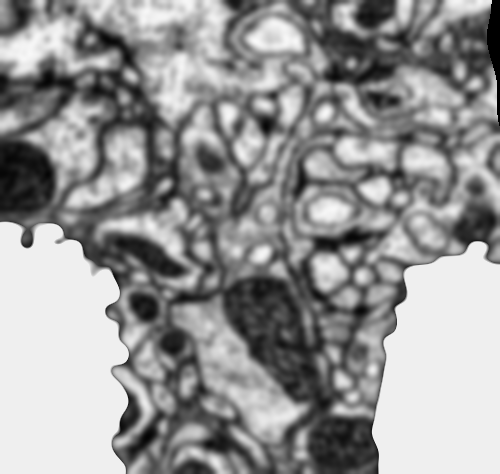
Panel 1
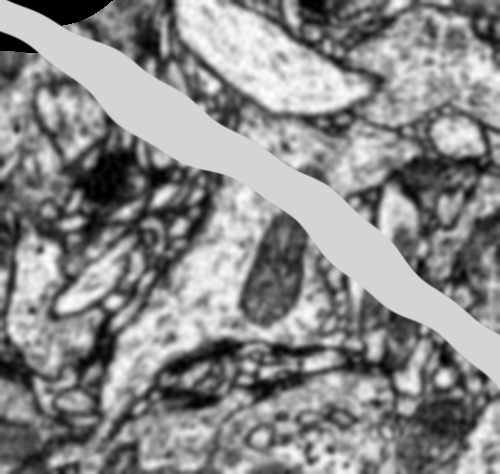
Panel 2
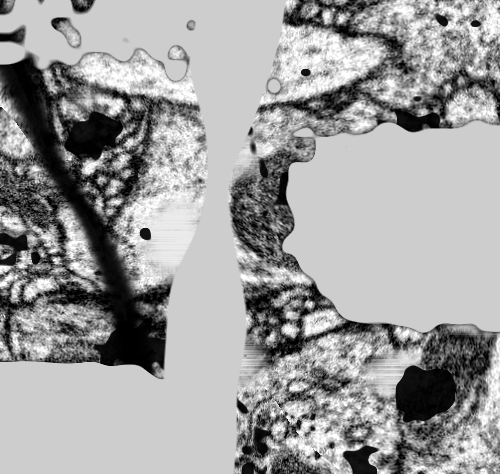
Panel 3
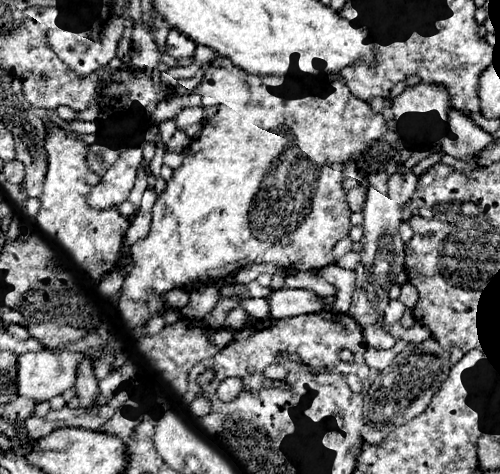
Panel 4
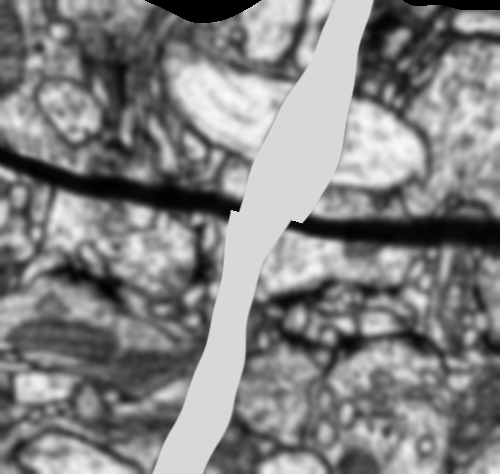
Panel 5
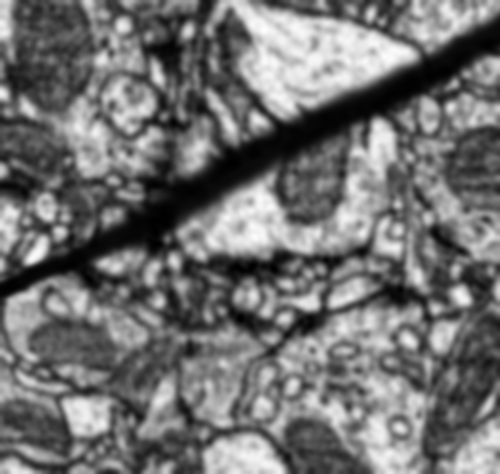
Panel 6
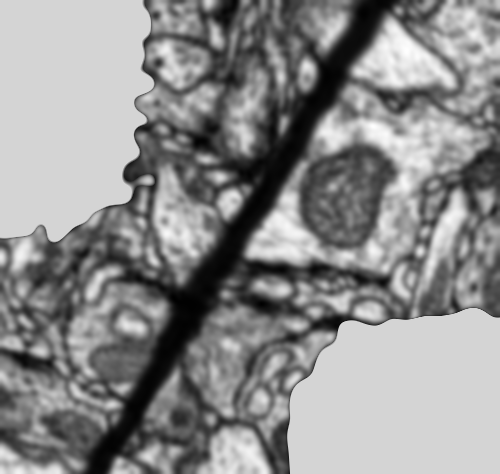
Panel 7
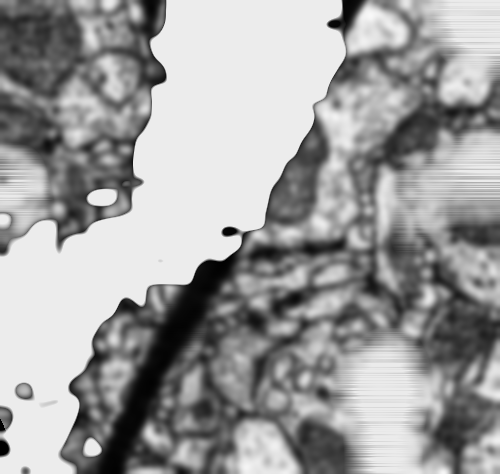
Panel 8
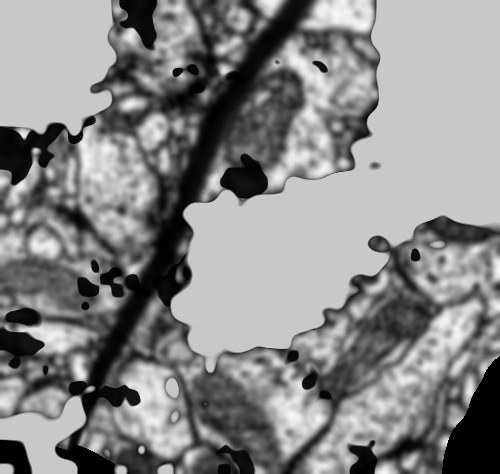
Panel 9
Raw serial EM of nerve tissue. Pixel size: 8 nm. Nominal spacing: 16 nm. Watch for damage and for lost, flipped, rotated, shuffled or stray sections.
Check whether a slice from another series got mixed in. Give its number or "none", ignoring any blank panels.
1

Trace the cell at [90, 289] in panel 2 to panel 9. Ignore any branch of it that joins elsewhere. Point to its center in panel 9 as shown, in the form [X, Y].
[156, 127]

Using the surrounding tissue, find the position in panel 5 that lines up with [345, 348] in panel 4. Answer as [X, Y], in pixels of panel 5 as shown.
[428, 372]

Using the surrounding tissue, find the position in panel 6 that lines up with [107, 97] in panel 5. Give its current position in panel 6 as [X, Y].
[164, 80]

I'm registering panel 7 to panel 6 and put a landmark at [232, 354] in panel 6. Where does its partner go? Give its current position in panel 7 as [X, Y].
[242, 335]

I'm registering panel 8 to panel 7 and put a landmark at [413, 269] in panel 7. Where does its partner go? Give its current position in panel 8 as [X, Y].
[367, 225]

